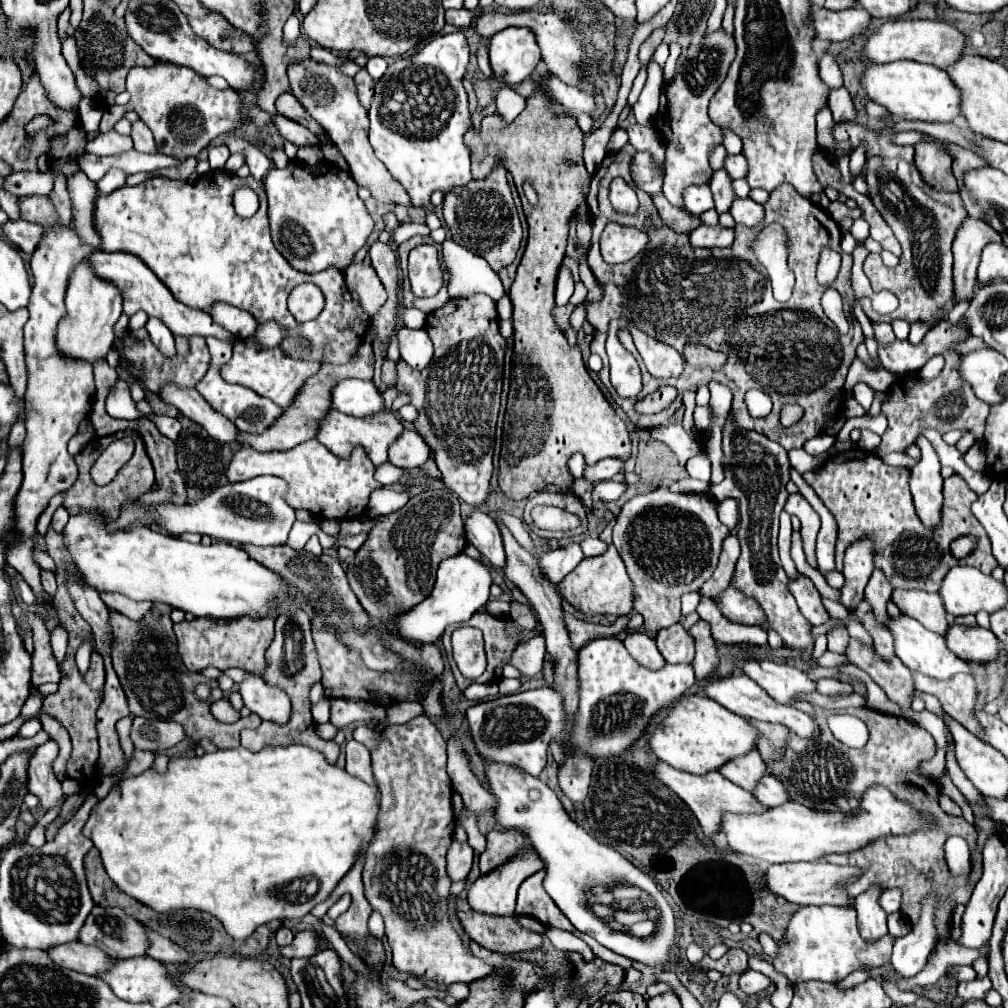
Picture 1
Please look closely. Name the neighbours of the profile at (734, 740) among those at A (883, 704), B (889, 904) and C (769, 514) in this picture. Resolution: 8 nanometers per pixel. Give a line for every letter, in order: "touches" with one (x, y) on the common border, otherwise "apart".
A: apart
B: apart
C: apart

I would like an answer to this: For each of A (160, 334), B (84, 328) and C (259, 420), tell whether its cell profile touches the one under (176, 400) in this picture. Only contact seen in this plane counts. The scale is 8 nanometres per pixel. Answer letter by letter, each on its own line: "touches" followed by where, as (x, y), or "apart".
A: apart
B: apart
C: touches (217, 410)

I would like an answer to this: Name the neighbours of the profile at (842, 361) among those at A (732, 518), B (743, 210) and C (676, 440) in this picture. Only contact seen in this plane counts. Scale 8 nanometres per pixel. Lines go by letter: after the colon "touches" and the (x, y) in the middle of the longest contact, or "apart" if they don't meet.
A: apart
B: touches (761, 222)
C: touches (674, 414)

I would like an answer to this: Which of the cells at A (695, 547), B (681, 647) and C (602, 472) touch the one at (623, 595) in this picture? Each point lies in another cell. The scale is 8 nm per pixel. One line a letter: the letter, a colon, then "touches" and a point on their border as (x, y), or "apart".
A: touches (627, 573)
B: apart
C: apart

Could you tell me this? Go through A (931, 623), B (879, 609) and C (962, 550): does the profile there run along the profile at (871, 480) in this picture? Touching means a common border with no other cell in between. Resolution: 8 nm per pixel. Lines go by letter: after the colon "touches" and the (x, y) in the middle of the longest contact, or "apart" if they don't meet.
A: touches (916, 589)
B: touches (885, 577)
C: touches (956, 539)

